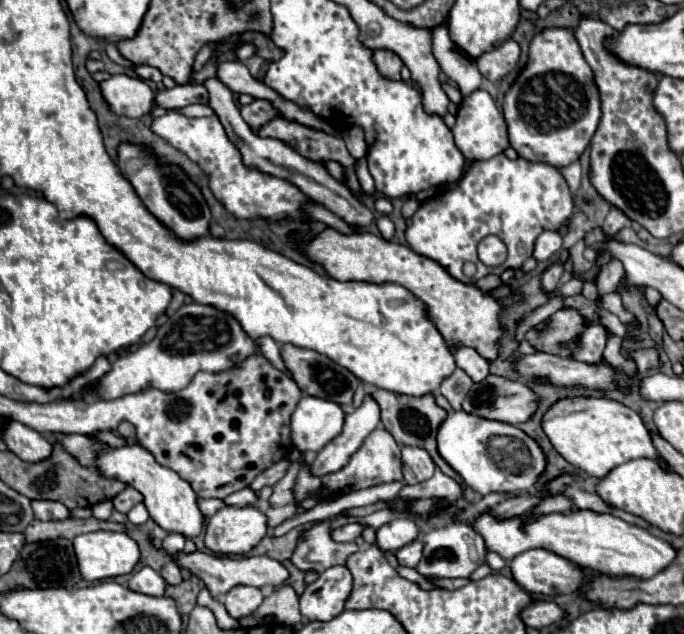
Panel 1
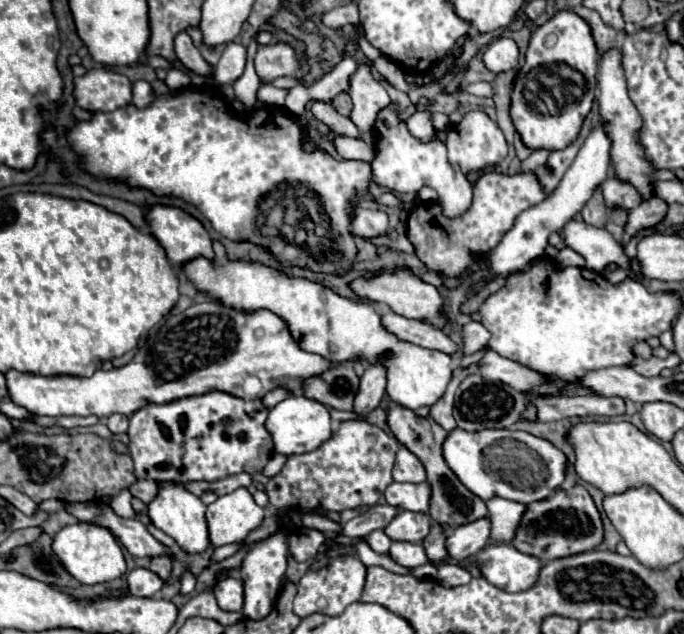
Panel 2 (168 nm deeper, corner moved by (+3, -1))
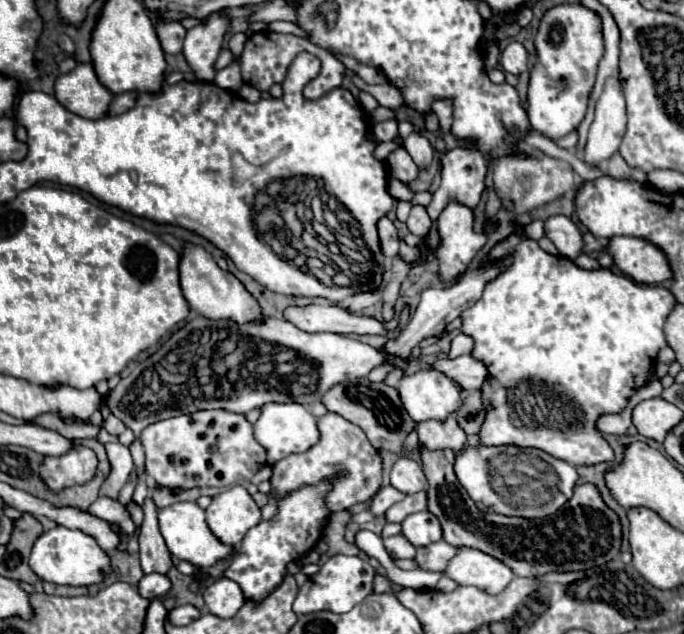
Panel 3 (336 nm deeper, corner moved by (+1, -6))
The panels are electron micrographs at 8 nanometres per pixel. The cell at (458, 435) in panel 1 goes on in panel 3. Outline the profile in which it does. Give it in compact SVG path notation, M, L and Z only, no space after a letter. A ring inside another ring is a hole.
M468 446L456 454L454 472L472 500L490 506L498 514L522 516L522 518L542 518L542 516L554 514L558 508L562 508L570 500L578 480L576 468L570 466L568 462L554 458L546 454L544 450L538 450L538 448L522 450L520 446Z

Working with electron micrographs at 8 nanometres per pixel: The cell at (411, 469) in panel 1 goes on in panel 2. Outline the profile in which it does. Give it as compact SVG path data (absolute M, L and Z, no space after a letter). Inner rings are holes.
M400 447L392 471L394 481L406 481L406 483L424 483L426 481L426 471L420 459L410 453L406 447Z

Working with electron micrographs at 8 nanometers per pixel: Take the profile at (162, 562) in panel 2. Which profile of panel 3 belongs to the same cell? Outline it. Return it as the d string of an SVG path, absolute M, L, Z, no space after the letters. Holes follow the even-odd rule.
M146 500L144 506L144 522L142 522L142 532L140 532L140 564L144 574L158 572L166 574L174 564L172 564L172 554L166 548L166 542L158 530L158 518L156 518L156 508L152 500Z

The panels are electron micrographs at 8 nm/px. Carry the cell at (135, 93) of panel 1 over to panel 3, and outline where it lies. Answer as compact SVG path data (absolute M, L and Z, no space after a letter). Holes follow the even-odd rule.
M90 62L78 64L70 74L62 74L56 80L56 100L66 110L84 118L102 118L108 114L114 94L100 84Z

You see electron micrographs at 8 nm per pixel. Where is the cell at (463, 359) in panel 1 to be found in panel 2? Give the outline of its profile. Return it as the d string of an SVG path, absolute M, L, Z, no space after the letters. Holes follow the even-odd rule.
M384 311L380 315L380 323L388 333L396 335L402 341L410 341L426 349L438 349L448 355L452 355L458 349L456 343L452 343L450 337L438 331L436 327L414 321L414 319L406 319L402 315L396 315L394 311Z

